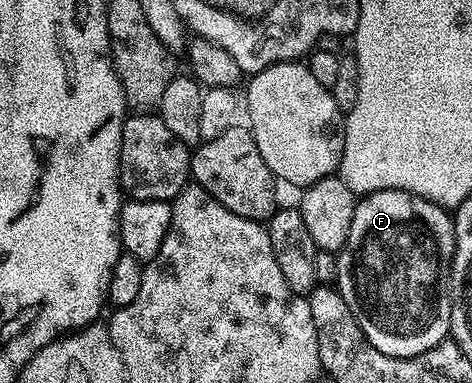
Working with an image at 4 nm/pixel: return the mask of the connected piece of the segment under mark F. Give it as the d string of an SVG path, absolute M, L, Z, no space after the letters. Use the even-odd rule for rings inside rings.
M380 190L374 194L366 194L360 199L355 208L355 216L351 220L351 236L347 236L347 244L337 254L337 280L335 289L338 294L347 300L347 308L355 316L359 328L387 356L396 358L410 358L416 354L427 352L427 348L435 348L435 344L446 341L449 332L449 291L447 289L447 271L449 263L453 260L453 245L455 244L455 228L453 227L453 214L448 209L431 200L423 200L411 192L402 190Z

